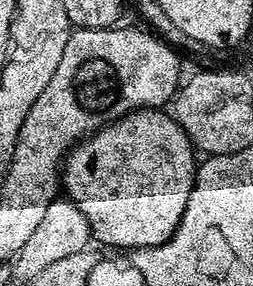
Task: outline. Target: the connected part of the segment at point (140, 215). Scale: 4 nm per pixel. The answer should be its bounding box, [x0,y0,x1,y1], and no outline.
[62,108,198,249]

